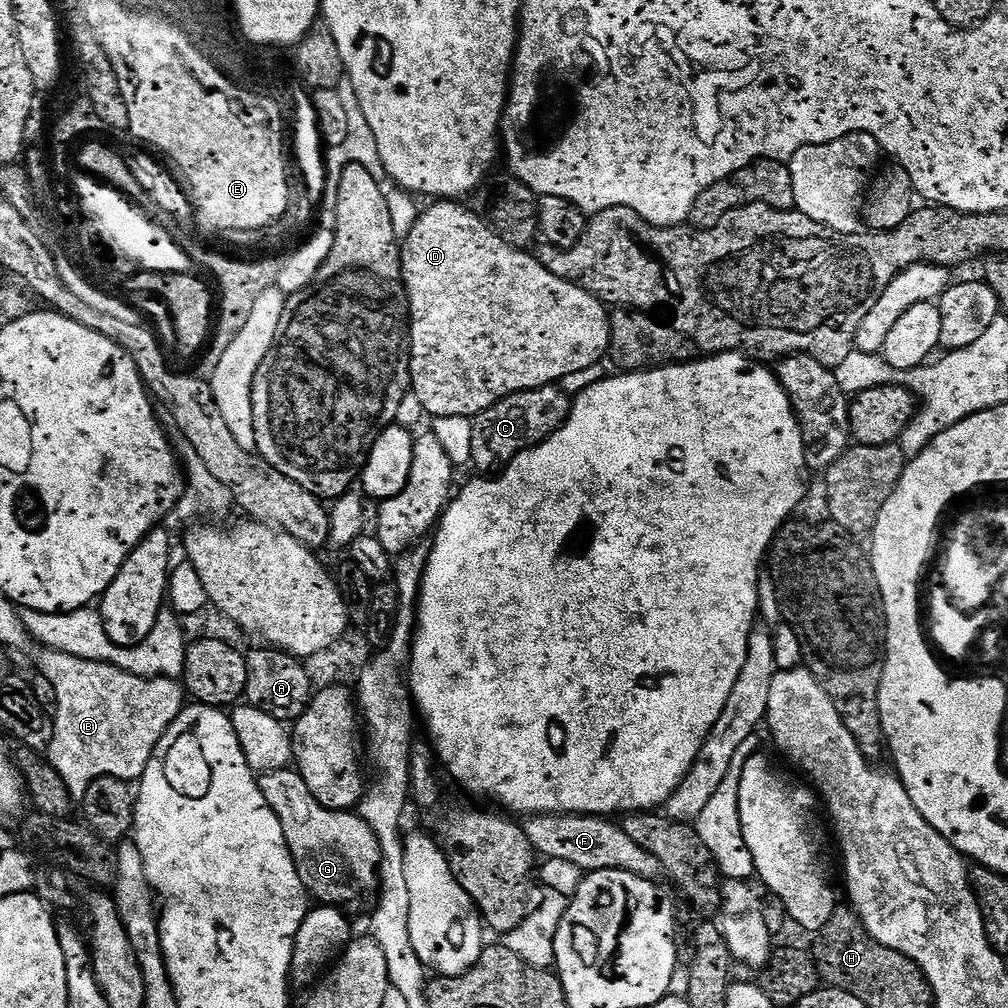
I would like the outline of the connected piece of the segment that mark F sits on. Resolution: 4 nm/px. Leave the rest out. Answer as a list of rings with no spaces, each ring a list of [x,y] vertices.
[[[549,814],[546,816],[530,816],[522,824],[526,838],[530,842],[533,853],[539,854],[544,860],[560,859],[578,866],[580,871],[587,874],[598,870],[622,870],[626,874],[634,874],[643,880],[655,881],[658,876],[660,863],[642,846],[638,846],[632,838],[626,838],[623,827],[615,819],[602,816],[574,816],[571,814]]]

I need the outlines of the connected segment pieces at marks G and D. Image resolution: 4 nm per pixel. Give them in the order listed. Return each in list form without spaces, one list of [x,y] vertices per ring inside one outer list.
[[[291,767],[265,772],[259,781],[270,810],[282,822],[282,834],[286,834],[298,878],[302,878],[302,886],[313,901],[324,906],[345,906],[377,891],[380,847],[370,826],[355,811],[335,812],[322,806]]]
[[[443,198],[429,204],[432,205],[428,209],[425,207],[419,213],[413,230],[402,240],[400,250],[400,269],[404,275],[404,289],[408,295],[410,317],[410,359],[408,362],[408,369],[412,371],[410,390],[416,395],[418,402],[422,402],[424,411],[429,417],[467,416],[471,418],[490,410],[490,406],[494,406],[510,394],[534,390],[547,384],[559,385],[560,380],[568,374],[585,370],[586,367],[594,366],[605,359],[612,343],[608,321],[610,312],[600,297],[590,294],[577,281],[558,278],[558,274],[550,274],[550,270],[546,270],[546,266],[542,266],[542,262],[536,259],[531,251],[507,244],[479,211],[471,212],[470,209],[460,205],[463,203]]]

